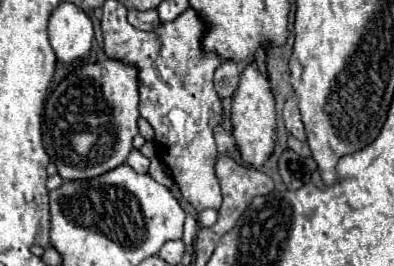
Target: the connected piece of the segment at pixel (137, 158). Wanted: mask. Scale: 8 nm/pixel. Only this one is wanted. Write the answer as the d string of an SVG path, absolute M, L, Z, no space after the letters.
M133 149L133 151L129 153L127 163L129 163L137 173L147 173L147 171L149 171L149 159L147 159L141 151L137 151L137 149Z

